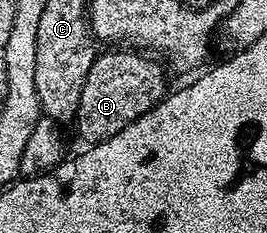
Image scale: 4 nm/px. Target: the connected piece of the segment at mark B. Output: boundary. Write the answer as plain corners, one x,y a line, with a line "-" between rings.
132,48
105,50
108,50
105,54
104,51
97,53
86,76
86,84
82,84
82,100
78,100
74,127
84,144
105,142
110,136
118,136
122,128
134,124
146,111
163,102
169,89
164,70
155,62
155,57
147,58
144,55
147,53

